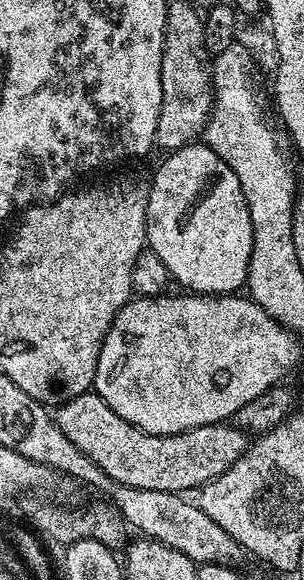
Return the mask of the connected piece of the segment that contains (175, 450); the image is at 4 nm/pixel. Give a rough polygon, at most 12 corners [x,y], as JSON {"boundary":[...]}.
{"boundary":[[230,422],[82,447],[133,489],[194,492],[247,452]]}

